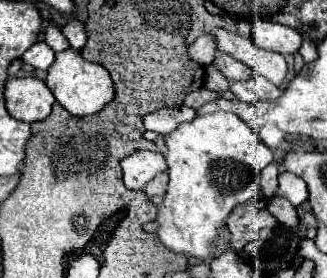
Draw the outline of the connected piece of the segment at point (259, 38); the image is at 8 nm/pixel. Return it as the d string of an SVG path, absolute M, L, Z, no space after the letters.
M255 19L253 21L251 39L261 49L277 51L281 55L297 53L297 49L301 47L301 41L303 41L299 31L295 31L295 29L287 27L287 25L267 21L267 19Z

